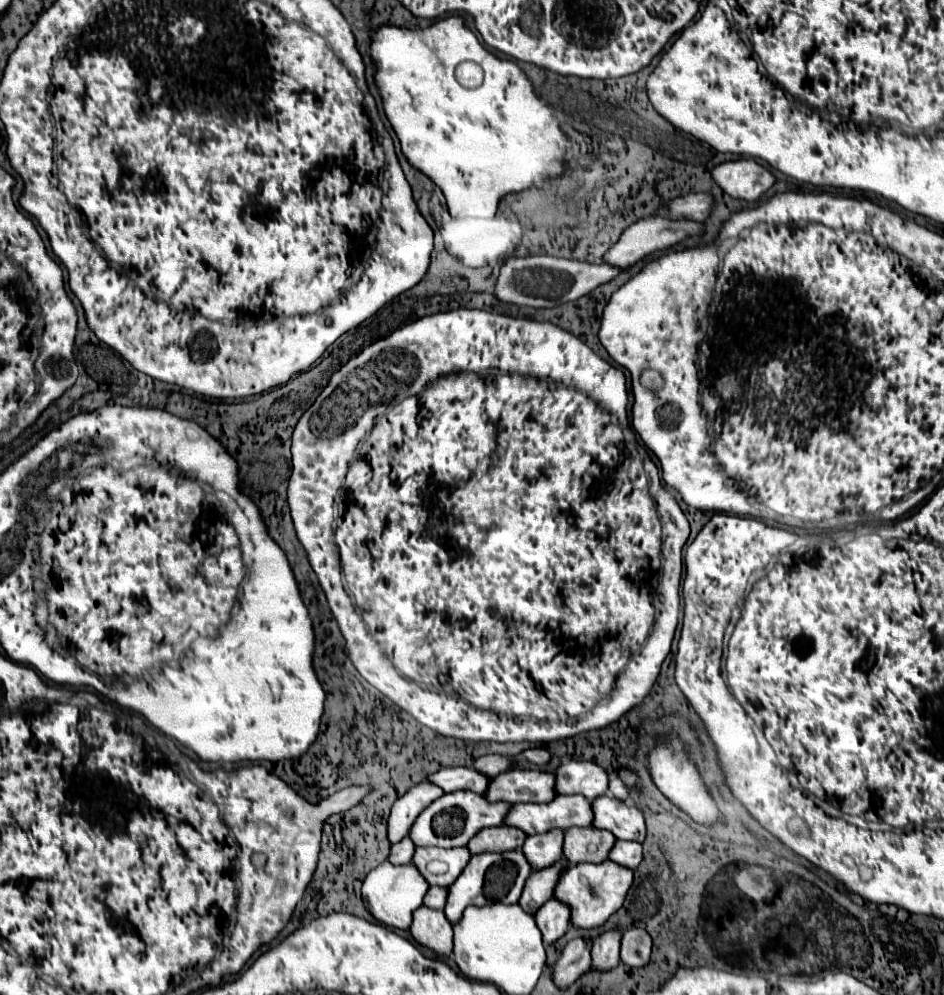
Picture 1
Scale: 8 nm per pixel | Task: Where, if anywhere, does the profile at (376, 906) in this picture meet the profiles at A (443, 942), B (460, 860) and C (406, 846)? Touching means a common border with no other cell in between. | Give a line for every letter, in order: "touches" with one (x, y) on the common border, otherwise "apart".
A: touches (412, 915)
B: touches (420, 873)
C: touches (397, 865)

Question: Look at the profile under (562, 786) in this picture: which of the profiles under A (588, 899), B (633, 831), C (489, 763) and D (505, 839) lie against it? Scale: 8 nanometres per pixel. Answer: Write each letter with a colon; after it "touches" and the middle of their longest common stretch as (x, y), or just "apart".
A: apart
B: touches (598, 797)
C: apart
D: apart

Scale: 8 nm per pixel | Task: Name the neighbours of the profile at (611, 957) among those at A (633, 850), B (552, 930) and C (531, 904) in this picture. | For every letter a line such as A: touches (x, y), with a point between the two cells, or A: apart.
A: apart
B: apart
C: apart

